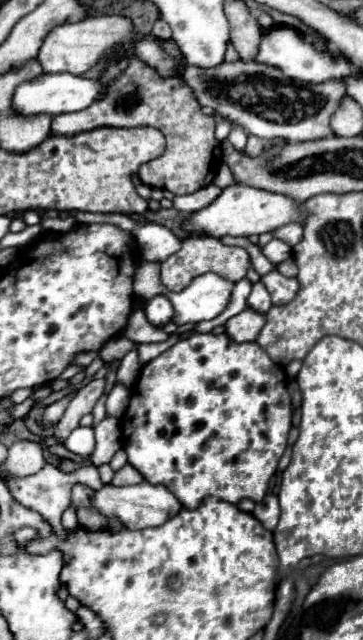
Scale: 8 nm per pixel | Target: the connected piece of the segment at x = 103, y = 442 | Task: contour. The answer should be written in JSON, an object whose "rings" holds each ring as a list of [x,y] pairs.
{"rings":[[[104,417],[102,423],[94,427],[96,435],[96,449],[90,457],[90,463],[96,467],[102,463],[110,463],[112,455],[122,449],[122,433],[120,433],[120,419],[116,417]]]}

